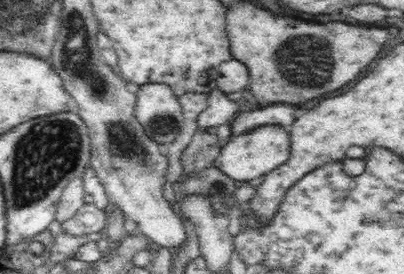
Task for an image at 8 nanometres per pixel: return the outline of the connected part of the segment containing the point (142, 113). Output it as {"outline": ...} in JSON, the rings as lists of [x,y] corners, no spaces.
{"outline":[[[163,84],[143,86],[137,92],[135,116],[155,143],[169,144],[184,126],[180,100]]]}

